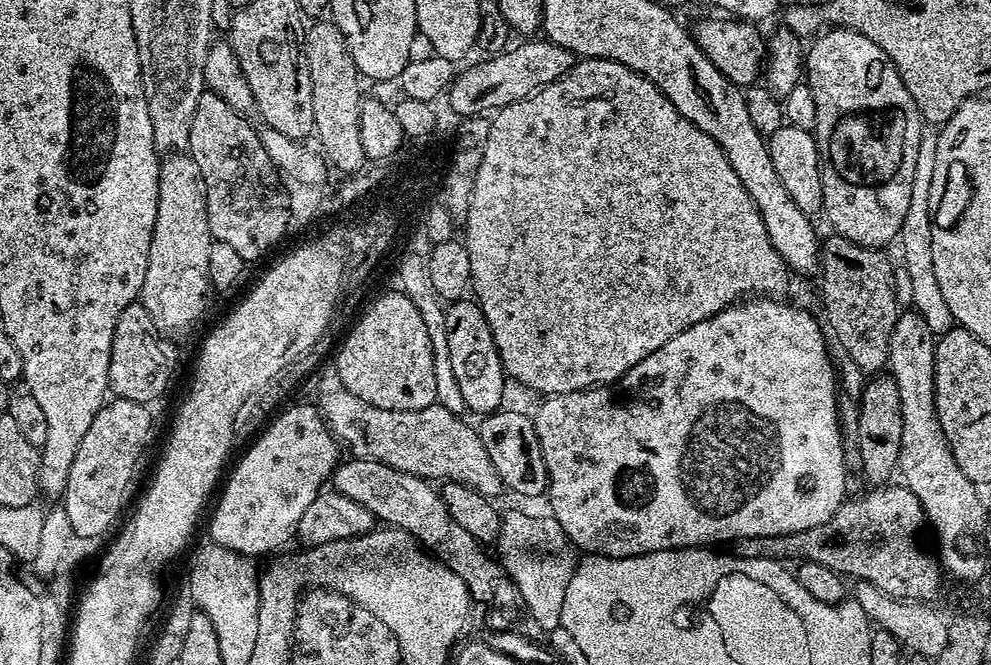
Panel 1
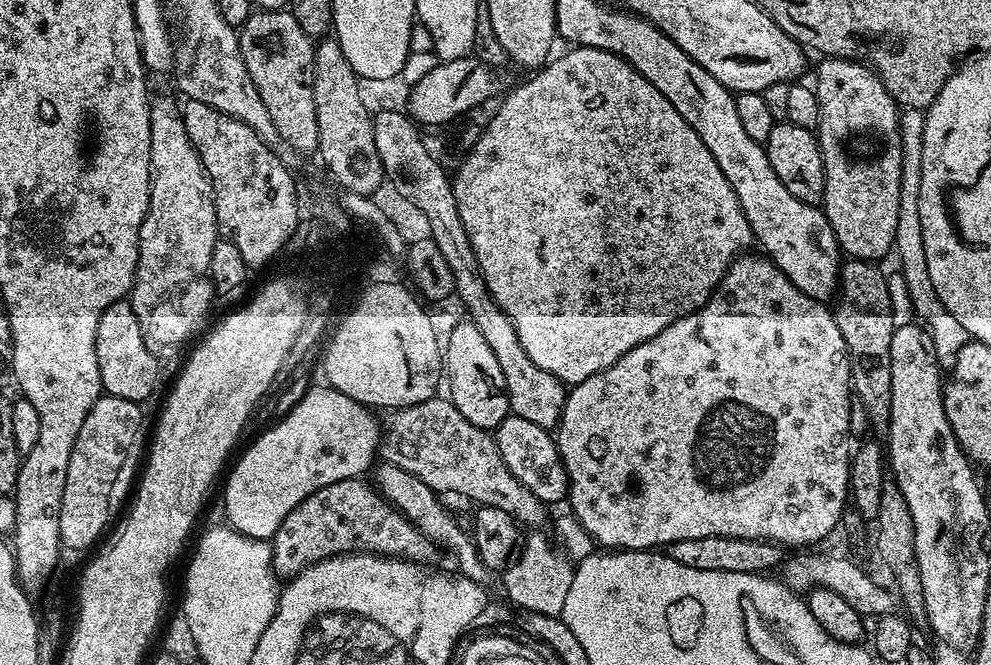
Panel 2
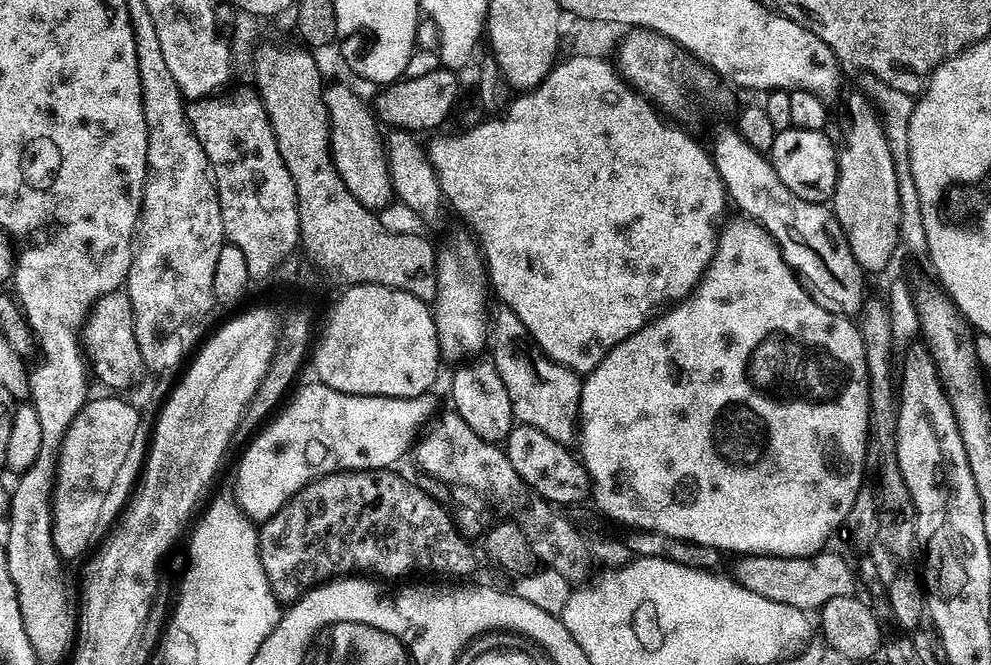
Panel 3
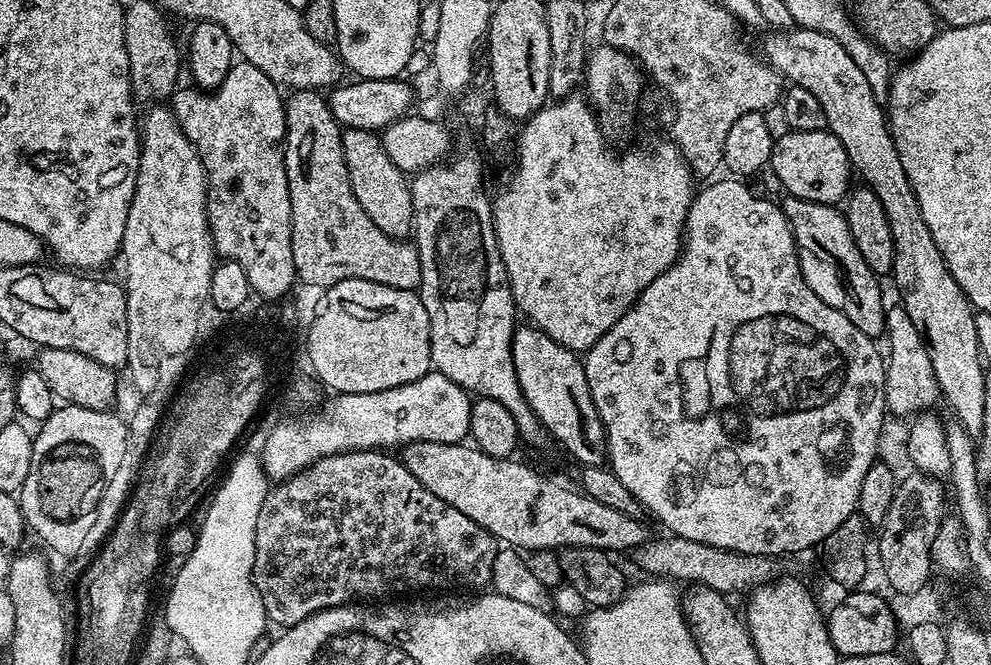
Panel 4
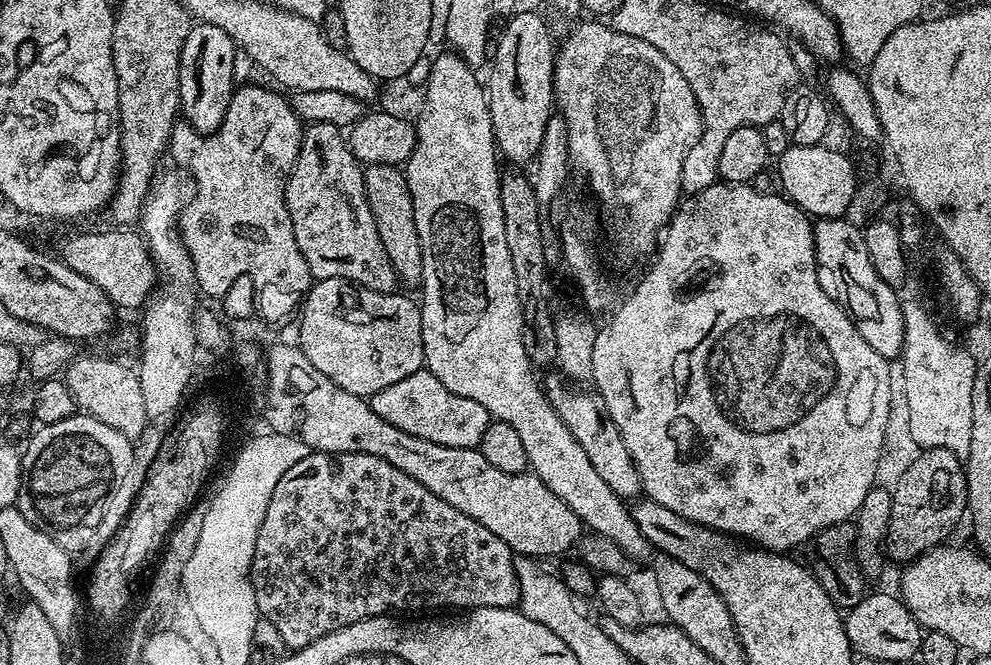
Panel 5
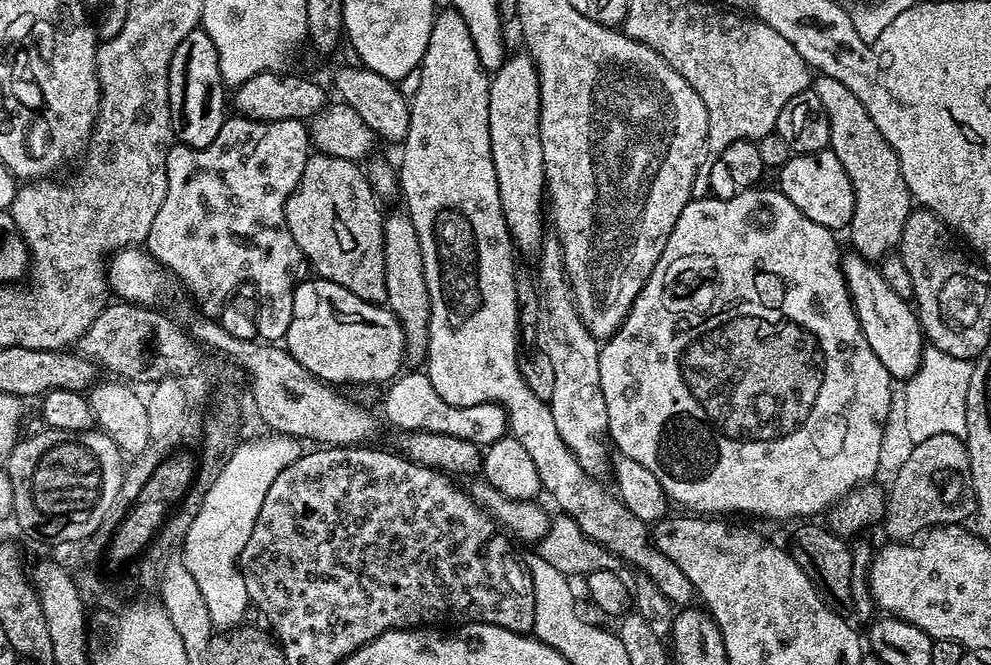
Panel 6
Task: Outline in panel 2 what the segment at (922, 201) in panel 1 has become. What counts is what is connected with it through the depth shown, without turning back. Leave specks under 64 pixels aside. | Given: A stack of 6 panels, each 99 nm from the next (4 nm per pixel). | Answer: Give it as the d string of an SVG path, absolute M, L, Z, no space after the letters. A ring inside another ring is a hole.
M904 108L900 114L900 133L902 134L902 186L900 187L900 205L898 206L898 230L894 245L894 256L900 259L898 271L906 278L910 302L913 303L915 319L930 334L937 354L955 354L966 343L961 335L962 326L958 318L942 306L942 298L930 282L930 270L926 267L926 246L922 246L922 218L918 218L918 194L922 190L922 134L924 133L924 114L922 108Z

